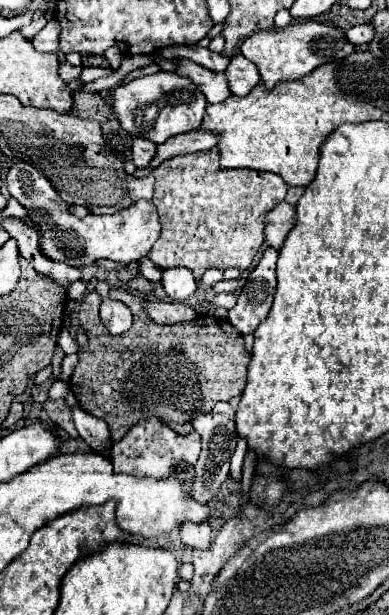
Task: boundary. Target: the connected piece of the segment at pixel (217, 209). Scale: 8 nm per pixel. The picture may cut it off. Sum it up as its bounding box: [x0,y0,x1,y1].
[148,147,288,279]

